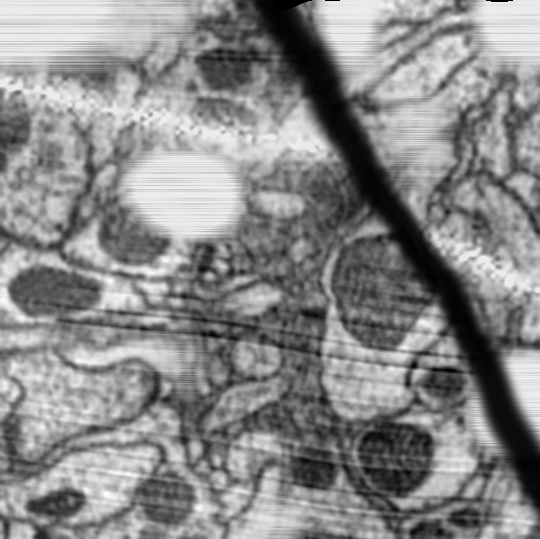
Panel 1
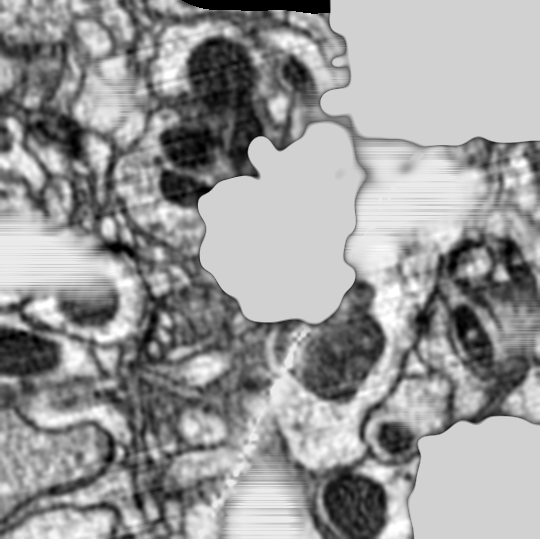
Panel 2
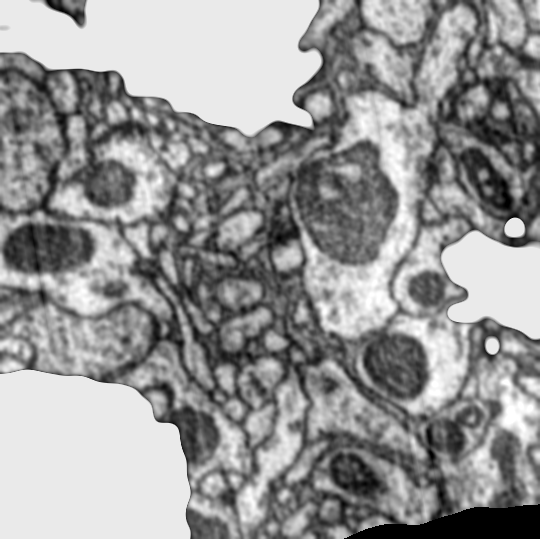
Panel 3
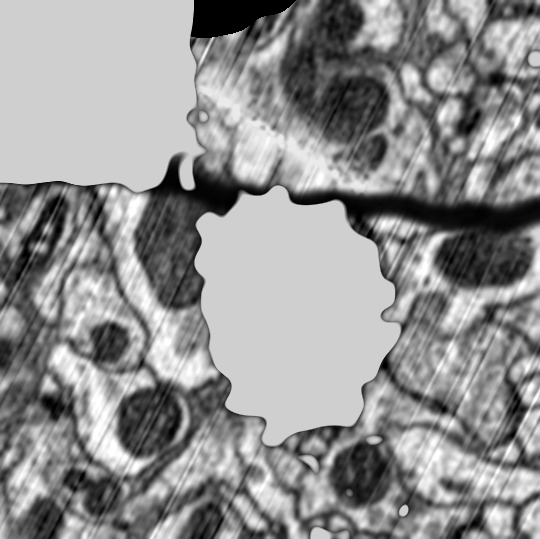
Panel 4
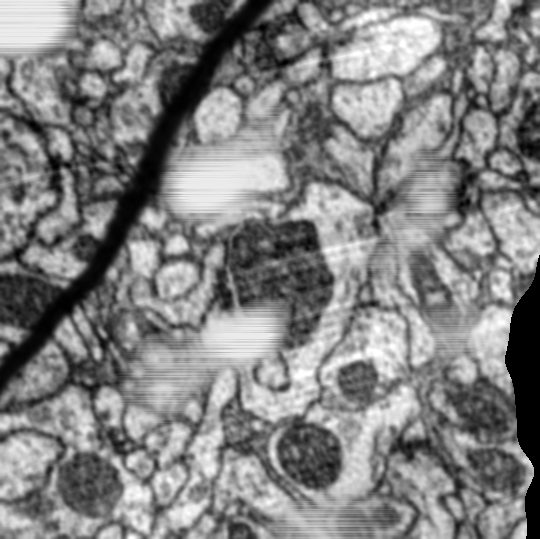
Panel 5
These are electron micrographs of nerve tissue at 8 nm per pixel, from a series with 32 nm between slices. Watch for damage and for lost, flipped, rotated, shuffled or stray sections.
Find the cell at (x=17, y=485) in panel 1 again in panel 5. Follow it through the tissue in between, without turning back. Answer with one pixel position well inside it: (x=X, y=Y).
(x=7, y=471)

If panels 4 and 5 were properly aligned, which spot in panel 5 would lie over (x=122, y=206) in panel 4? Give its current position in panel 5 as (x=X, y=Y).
(x=348, y=254)

